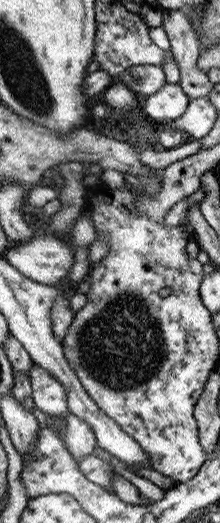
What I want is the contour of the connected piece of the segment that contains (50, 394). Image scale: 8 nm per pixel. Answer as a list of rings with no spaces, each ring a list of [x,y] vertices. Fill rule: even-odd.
[[[32,363],[28,378],[34,406],[43,412],[47,418],[64,416],[69,412],[66,404],[66,391],[53,376]]]

